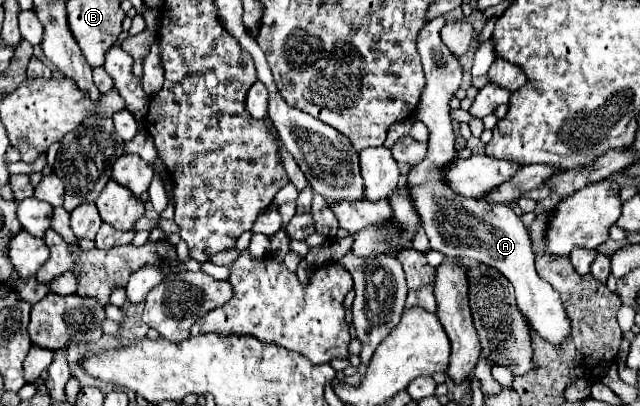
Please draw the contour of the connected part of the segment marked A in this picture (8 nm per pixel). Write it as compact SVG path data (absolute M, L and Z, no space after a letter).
M437 17L429 21L417 37L417 51L423 61L427 85L423 89L415 117L423 121L429 129L429 147L425 159L413 165L405 175L407 187L411 189L409 193L413 207L429 237L431 249L443 253L447 259L469 257L501 271L515 287L517 307L531 321L535 331L539 331L539 335L551 343L563 343L563 339L569 335L569 319L563 311L559 293L535 271L535 253L531 249L531 241L525 225L521 223L521 217L515 215L515 211L507 205L491 205L487 199L481 197L463 197L455 193L445 181L445 169L457 159L449 101L461 85L463 67L459 59L447 49L447 45L441 43L439 31L443 29L443 25L445 17Z

